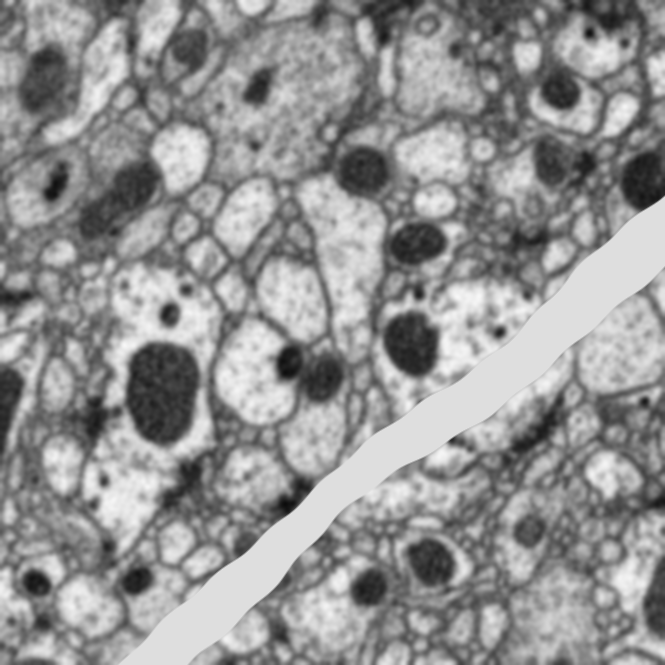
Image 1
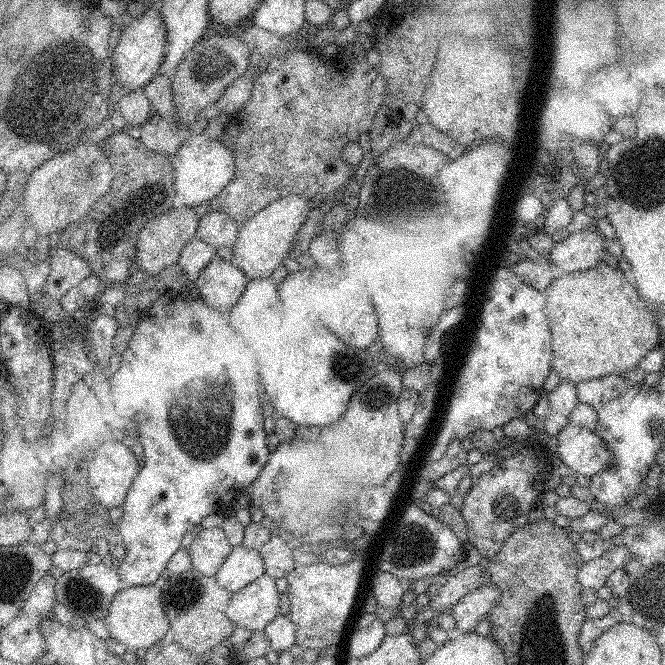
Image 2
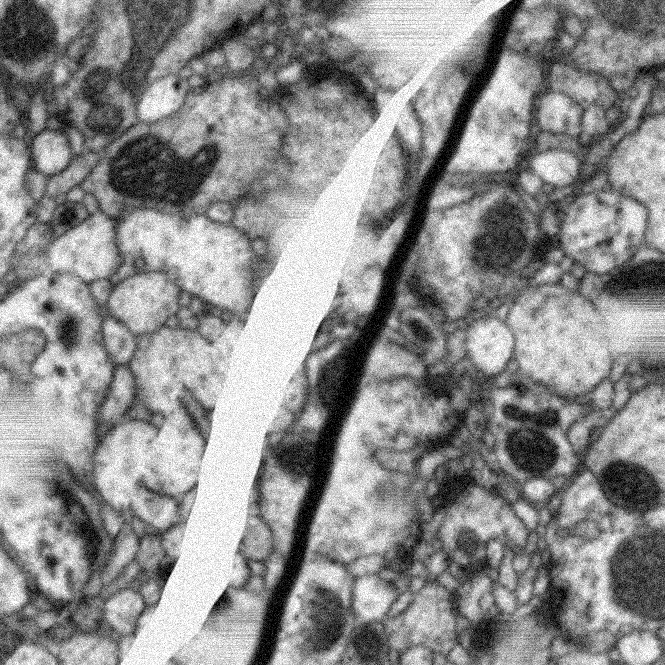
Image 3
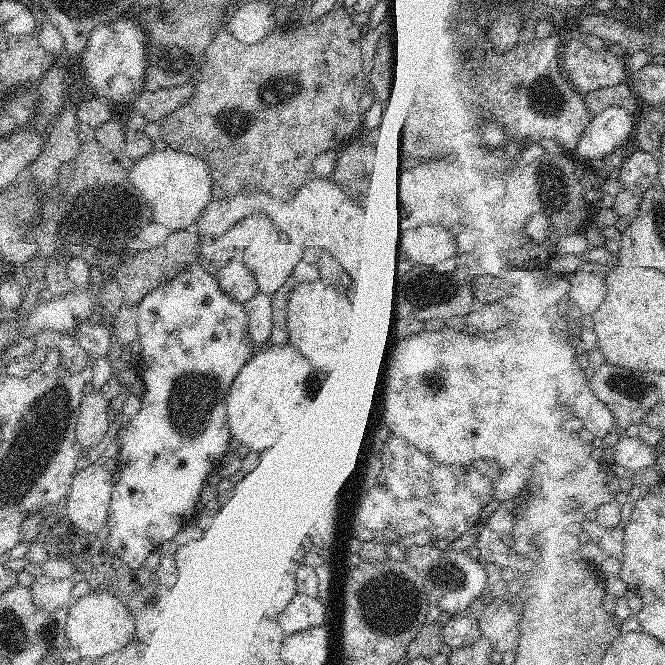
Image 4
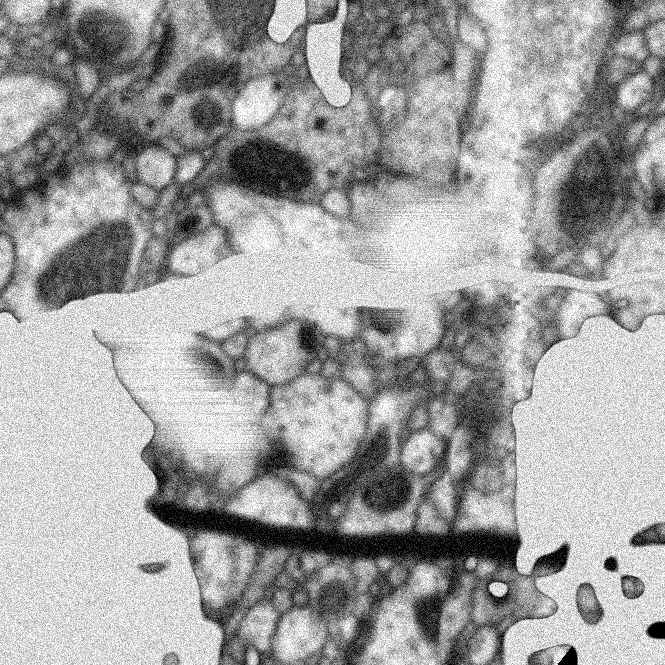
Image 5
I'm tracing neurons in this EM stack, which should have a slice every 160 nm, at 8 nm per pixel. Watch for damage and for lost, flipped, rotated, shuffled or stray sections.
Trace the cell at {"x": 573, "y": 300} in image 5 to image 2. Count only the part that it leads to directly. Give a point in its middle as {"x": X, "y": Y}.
{"x": 582, "y": 250}

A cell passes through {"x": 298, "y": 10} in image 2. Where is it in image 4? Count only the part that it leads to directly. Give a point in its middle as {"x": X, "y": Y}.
{"x": 254, "y": 21}

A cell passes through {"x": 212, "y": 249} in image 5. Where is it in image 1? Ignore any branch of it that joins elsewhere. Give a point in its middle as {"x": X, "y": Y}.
{"x": 184, "y": 152}

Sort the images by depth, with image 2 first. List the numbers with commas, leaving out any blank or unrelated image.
2, 1, 4, 3, 5

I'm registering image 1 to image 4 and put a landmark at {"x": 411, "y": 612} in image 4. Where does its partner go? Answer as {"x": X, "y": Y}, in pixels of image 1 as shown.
{"x": 391, "y": 598}

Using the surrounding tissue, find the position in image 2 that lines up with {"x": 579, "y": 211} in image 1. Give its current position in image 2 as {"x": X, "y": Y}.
{"x": 578, "y": 218}

